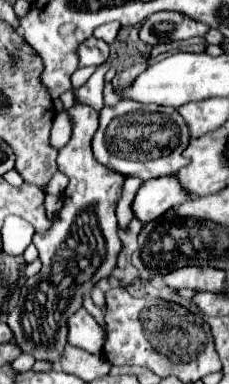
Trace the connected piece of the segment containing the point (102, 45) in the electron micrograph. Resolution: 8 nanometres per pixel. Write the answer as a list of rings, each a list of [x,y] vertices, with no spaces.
[[[89,37],[77,47],[77,55],[79,55],[79,67],[101,65],[109,57],[109,45],[105,41],[99,41],[97,37]]]

